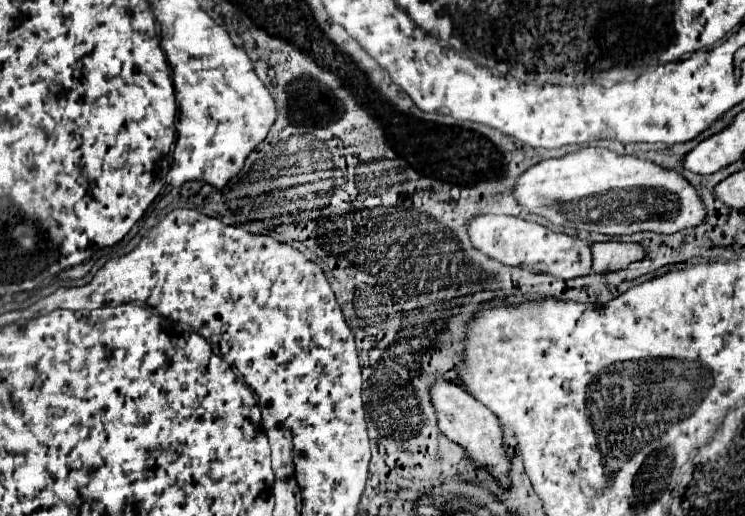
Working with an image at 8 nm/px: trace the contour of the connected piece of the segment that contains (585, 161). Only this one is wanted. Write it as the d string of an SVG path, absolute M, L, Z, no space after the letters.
M583 148L563 158L551 158L531 166L525 174L519 176L519 182L515 186L515 198L521 206L531 210L531 214L543 216L557 226L569 226L581 232L601 232L609 236L635 234L645 230L659 234L675 234L679 230L699 226L707 218L707 210L701 196L681 174L663 168L651 160L635 158L629 154L615 154L607 148Z

